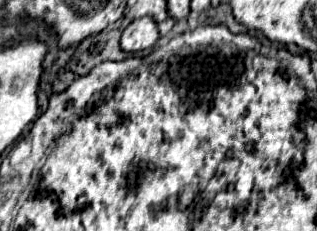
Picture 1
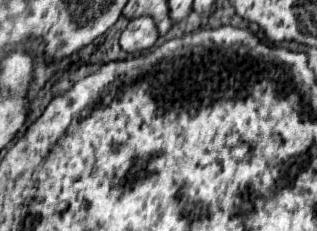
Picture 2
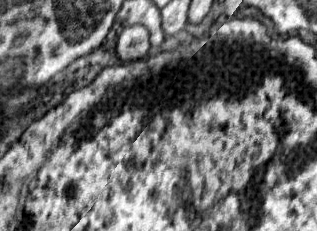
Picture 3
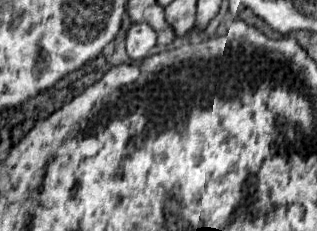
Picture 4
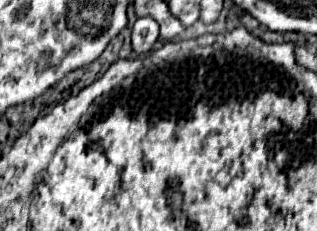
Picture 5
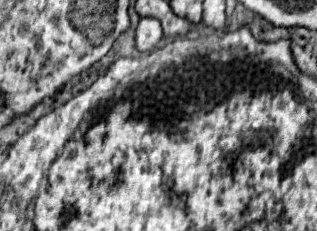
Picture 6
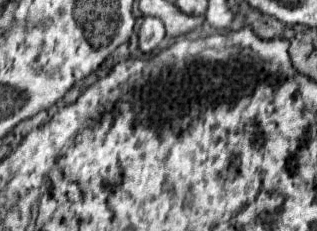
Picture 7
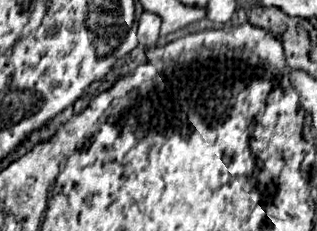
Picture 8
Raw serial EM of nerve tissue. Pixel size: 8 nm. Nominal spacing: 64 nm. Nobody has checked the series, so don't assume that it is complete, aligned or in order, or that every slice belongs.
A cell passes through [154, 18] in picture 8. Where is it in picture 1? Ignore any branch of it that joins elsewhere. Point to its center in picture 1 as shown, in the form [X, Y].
[140, 36]

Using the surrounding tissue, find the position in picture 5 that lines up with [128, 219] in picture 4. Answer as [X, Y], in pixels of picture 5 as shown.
[130, 212]

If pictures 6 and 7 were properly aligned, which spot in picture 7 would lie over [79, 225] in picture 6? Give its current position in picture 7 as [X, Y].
[79, 225]

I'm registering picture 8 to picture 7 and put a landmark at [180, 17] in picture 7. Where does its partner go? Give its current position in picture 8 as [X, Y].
[176, 11]

